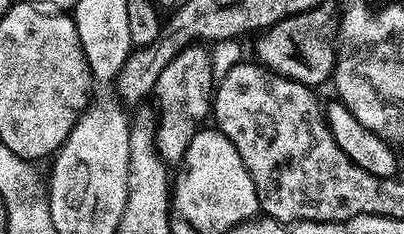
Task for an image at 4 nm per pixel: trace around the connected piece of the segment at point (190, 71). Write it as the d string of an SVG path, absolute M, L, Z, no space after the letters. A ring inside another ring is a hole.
M207 48L183 49L166 63L154 90L154 109L164 109L164 122L156 125L154 130L156 150L165 164L176 165L183 160L194 134L207 122L204 120L209 120L213 96L212 54Z

